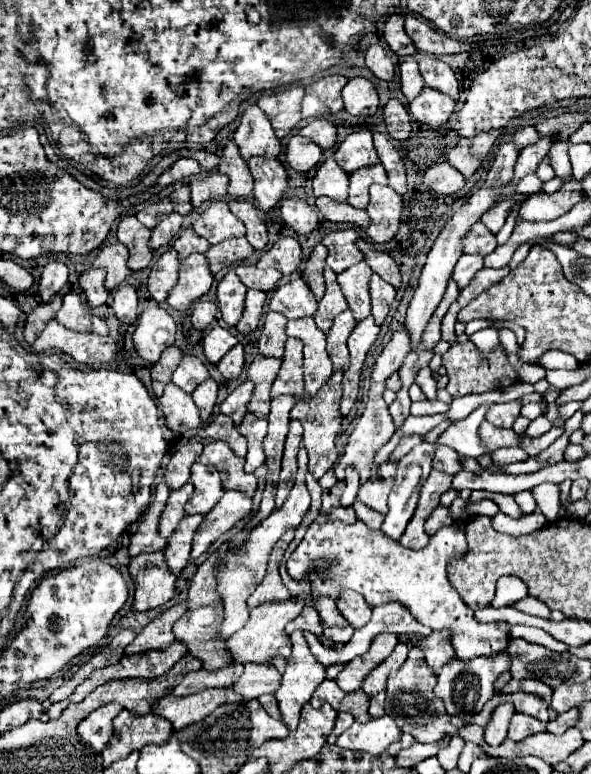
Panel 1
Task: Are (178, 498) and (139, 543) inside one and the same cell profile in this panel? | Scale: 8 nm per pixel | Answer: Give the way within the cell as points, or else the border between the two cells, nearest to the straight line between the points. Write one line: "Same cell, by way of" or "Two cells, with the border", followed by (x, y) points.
Two cells, with the border (167, 540), (165, 540), (158, 533), (158, 525), (160, 515), (164, 510), (165, 504), (168, 502), (168, 497), (170, 496), (171, 490)

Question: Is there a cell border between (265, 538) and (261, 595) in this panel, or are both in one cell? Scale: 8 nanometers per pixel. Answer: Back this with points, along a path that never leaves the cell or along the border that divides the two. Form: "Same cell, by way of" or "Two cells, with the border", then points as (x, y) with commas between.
Two cells, with the border (251, 610), (247, 606), (248, 599), (256, 590), (256, 587), (264, 580), (274, 545), (282, 538), (282, 535), (285, 535), (289, 530), (295, 530)

